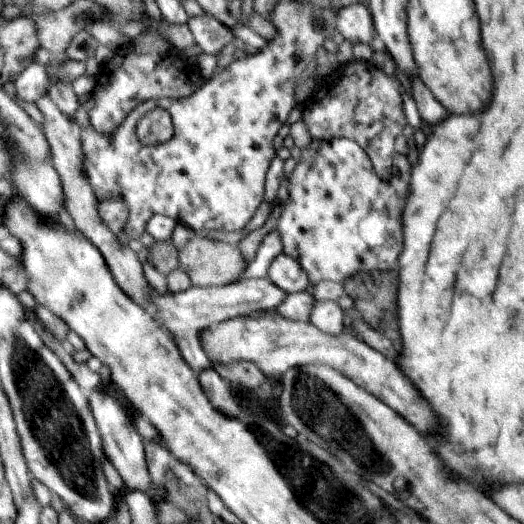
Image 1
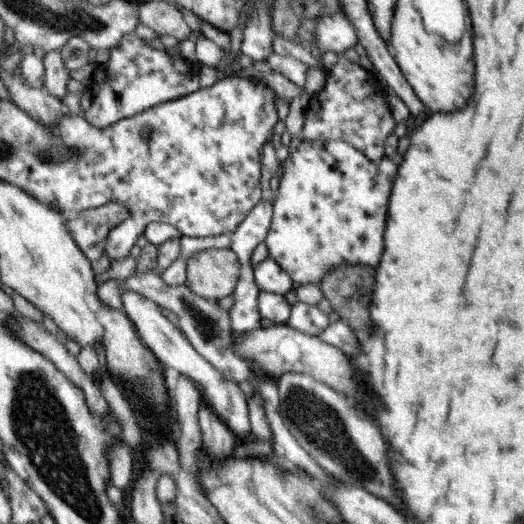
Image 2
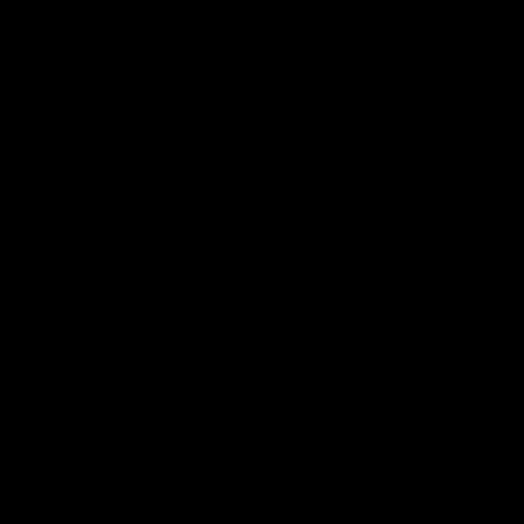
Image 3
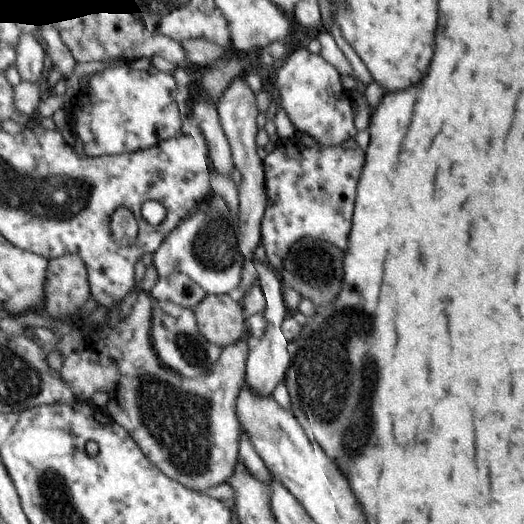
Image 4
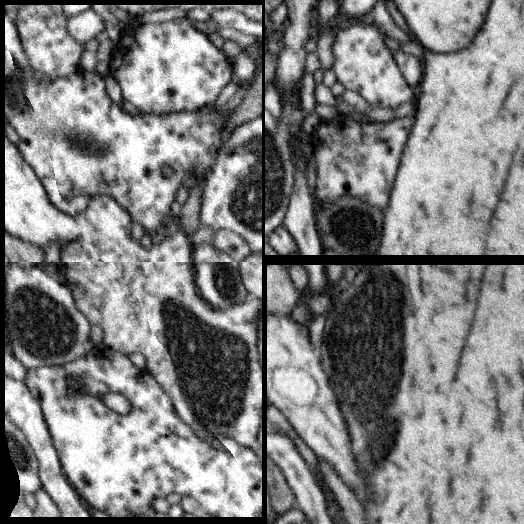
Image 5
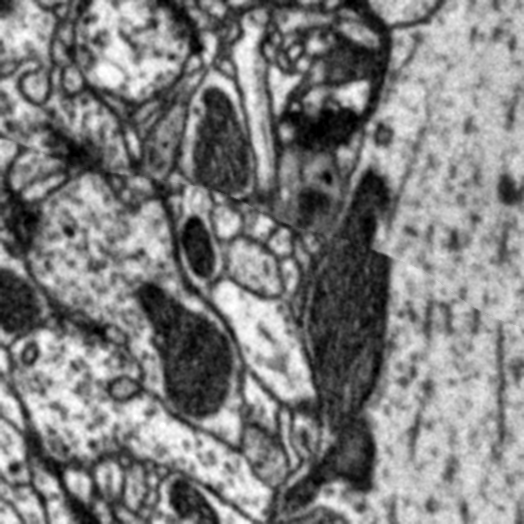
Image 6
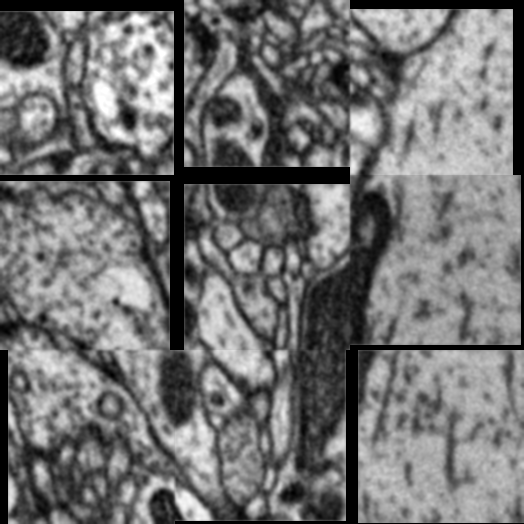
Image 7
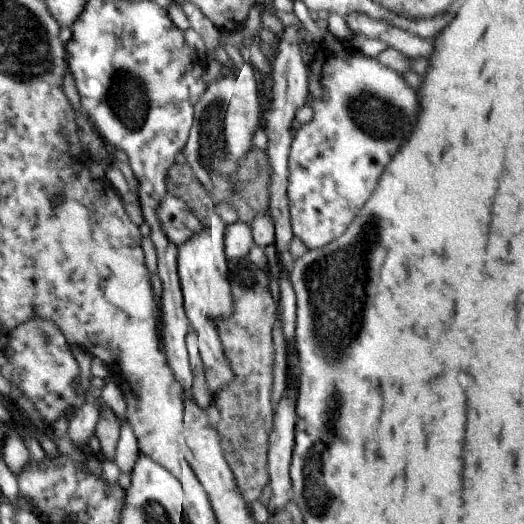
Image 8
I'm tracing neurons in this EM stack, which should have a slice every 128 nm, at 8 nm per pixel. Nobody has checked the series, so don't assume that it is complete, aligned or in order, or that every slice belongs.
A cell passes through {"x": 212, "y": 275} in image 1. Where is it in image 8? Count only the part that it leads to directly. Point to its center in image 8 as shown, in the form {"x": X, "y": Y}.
{"x": 247, "y": 406}

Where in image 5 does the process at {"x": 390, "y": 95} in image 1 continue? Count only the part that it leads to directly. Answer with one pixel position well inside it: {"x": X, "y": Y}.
{"x": 363, "y": 63}

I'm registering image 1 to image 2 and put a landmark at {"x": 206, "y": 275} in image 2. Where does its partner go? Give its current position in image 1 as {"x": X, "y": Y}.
{"x": 213, "y": 266}

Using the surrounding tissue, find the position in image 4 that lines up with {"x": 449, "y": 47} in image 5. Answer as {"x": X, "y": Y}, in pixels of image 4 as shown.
{"x": 394, "y": 74}

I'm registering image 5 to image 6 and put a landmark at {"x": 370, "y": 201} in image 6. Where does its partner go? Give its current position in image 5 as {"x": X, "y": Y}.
{"x": 403, "y": 220}

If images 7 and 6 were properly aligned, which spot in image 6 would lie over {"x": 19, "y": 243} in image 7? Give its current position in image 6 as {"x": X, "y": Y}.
{"x": 38, "y": 224}

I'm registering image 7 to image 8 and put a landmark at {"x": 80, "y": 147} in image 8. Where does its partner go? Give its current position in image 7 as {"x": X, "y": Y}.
{"x": 82, "y": 146}

